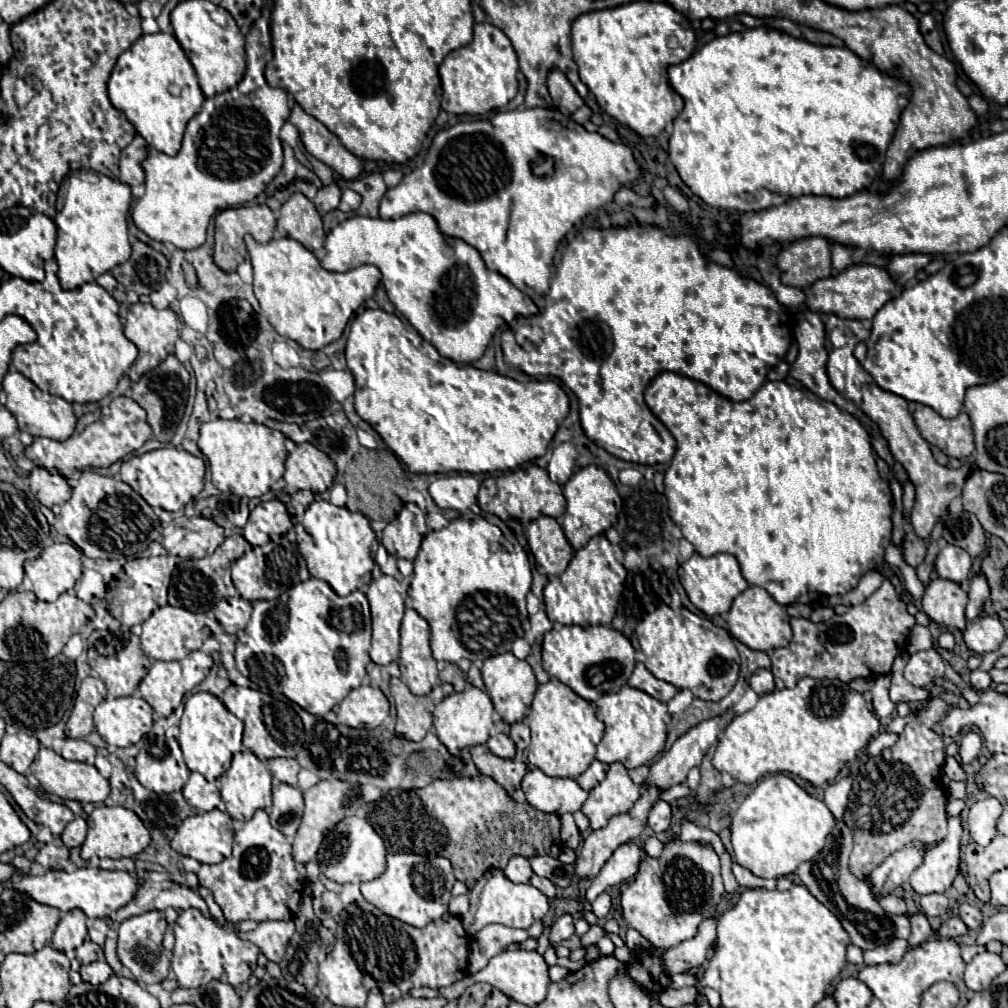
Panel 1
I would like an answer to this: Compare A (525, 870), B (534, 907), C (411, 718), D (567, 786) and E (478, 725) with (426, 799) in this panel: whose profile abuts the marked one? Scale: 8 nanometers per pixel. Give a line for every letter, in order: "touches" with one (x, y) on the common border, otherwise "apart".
A: touches (515, 855)
B: touches (485, 874)
C: apart
D: touches (536, 808)
E: apart

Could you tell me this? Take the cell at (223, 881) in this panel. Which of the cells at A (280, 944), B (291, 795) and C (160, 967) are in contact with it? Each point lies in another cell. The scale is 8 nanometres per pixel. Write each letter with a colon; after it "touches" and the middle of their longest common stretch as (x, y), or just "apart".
A: touches (276, 920)
B: touches (280, 831)
C: apart

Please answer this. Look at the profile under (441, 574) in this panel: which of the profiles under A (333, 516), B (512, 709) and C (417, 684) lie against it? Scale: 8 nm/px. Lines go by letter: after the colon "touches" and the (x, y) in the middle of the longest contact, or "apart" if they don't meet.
A: apart
B: touches (496, 654)
C: touches (429, 632)

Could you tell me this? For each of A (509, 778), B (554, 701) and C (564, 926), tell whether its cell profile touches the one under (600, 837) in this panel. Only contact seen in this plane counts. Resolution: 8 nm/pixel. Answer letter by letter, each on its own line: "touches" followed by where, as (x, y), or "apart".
A: apart
B: apart
C: apart

